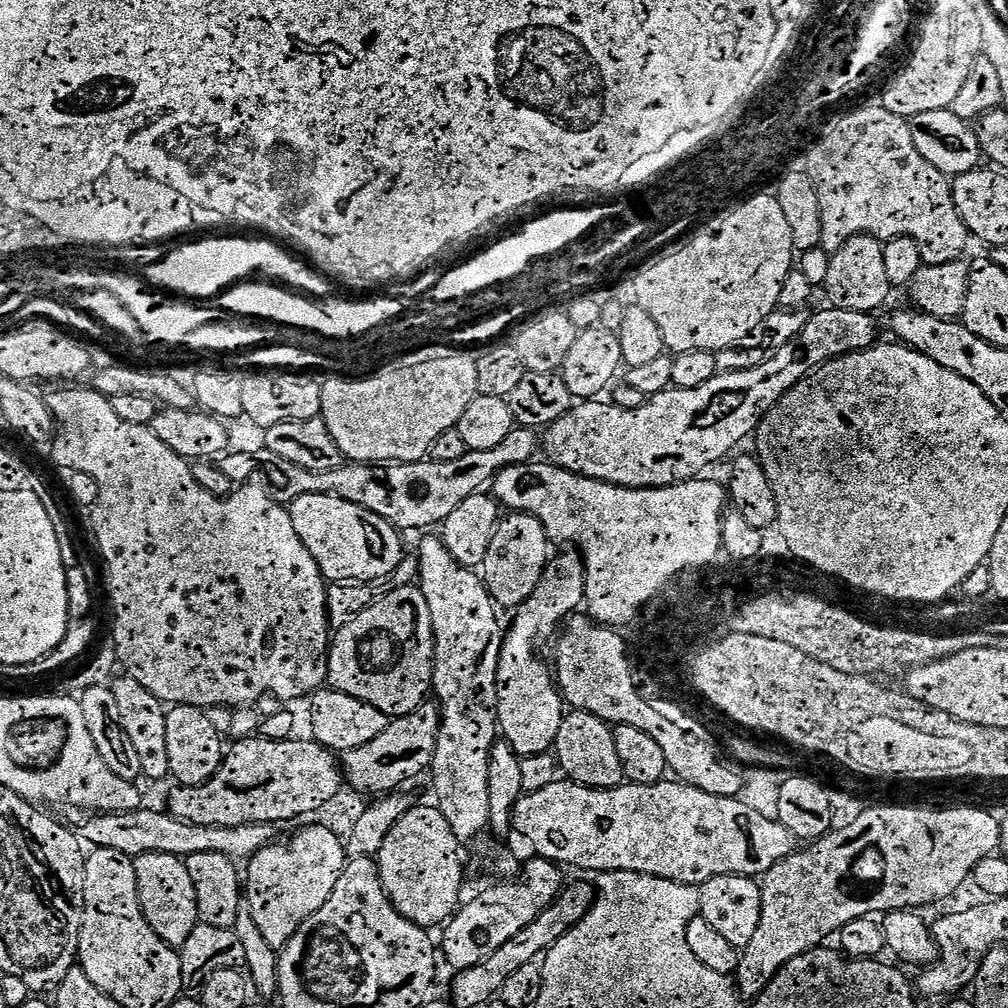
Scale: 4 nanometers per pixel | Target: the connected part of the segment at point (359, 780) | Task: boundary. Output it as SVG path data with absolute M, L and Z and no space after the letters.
M425 701L423 704L421 704L418 709L413 711L408 716L400 716L395 717L394 719L391 719L381 732L381 734L377 735L374 740L372 740L370 743L367 743L366 745L362 747L358 747L354 750L349 750L346 753L343 753L343 756L341 757L340 764L342 767L343 774L350 778L350 785L356 789L356 792L362 794L363 796L371 796L370 794L378 794L374 796L384 796L390 793L393 793L394 791L397 791L400 786L416 777L418 777L423 771L424 773L431 767L432 764L432 758L433 755L436 753L436 740L437 740L437 731L440 728L440 714L439 714L439 707L433 702L433 701Z

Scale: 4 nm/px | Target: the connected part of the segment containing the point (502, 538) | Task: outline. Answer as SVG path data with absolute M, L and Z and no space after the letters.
M512 512L499 521L487 546L482 565L484 587L492 595L493 604L501 609L516 610L527 602L546 576L544 567L548 564L550 549L547 532L537 516L531 516L528 512Z

